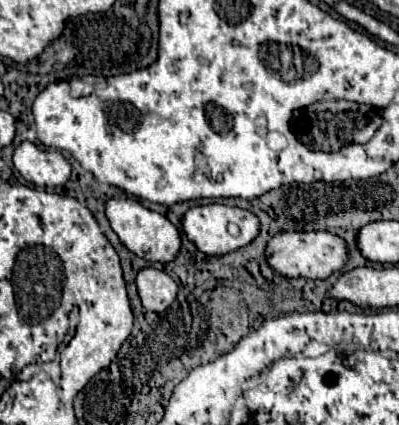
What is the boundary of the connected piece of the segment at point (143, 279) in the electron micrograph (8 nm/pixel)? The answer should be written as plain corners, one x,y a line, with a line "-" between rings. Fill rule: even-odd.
146,266
138,272
136,286
138,286
138,296
142,300
142,306
152,312
166,310
174,302
178,292
176,282
164,270
152,266

